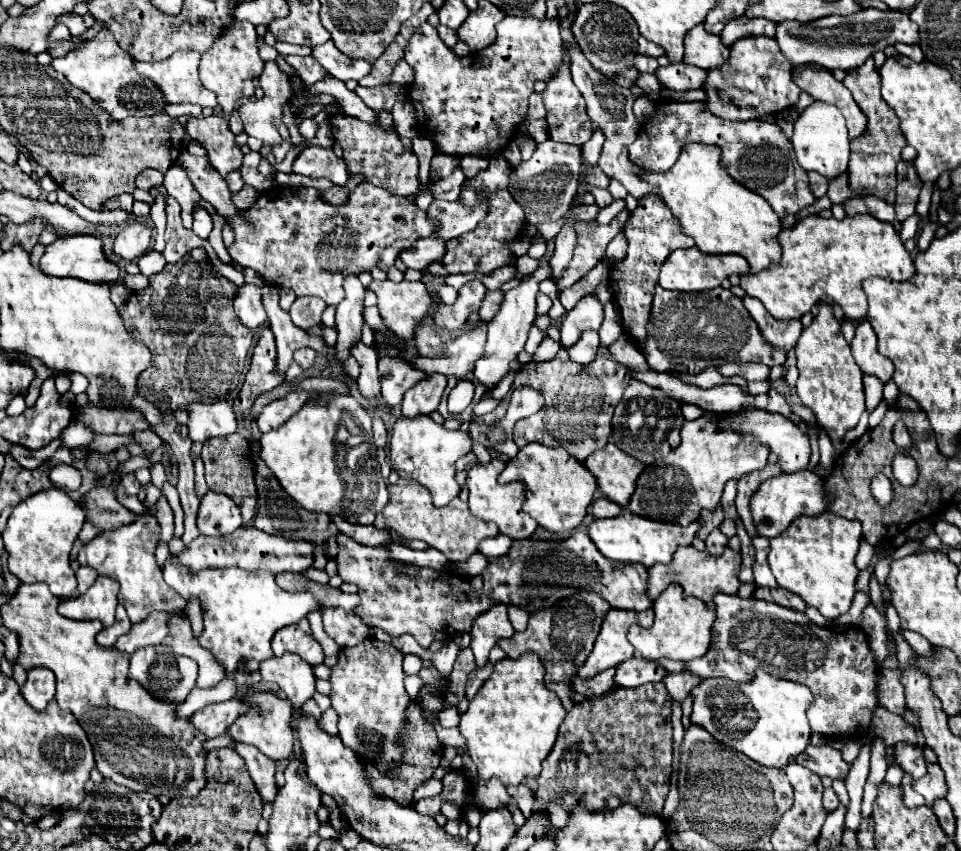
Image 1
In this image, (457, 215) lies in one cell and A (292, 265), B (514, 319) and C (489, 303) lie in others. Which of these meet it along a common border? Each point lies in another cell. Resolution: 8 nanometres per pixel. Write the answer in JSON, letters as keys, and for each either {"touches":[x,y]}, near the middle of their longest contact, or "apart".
{"A":{"touches":[432,219]},"B":"apart","C":"apart"}

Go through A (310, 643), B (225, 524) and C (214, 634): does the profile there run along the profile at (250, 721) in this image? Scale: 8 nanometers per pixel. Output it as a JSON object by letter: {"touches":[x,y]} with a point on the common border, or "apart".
{"A":"apart","B":"apart","C":"apart"}

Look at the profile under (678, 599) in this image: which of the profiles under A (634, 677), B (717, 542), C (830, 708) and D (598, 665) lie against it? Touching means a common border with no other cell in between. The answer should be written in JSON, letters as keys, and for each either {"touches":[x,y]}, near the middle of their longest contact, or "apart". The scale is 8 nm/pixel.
{"A":{"touches":[645,657]},"B":"apart","C":{"touches":[710,639]},"D":{"touches":[641,626]}}

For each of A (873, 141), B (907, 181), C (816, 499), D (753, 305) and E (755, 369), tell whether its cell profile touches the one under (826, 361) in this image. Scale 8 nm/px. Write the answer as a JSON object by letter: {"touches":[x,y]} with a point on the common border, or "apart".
{"A":"apart","B":"apart","C":"apart","D":{"touches":[799,337]},"E":"apart"}

